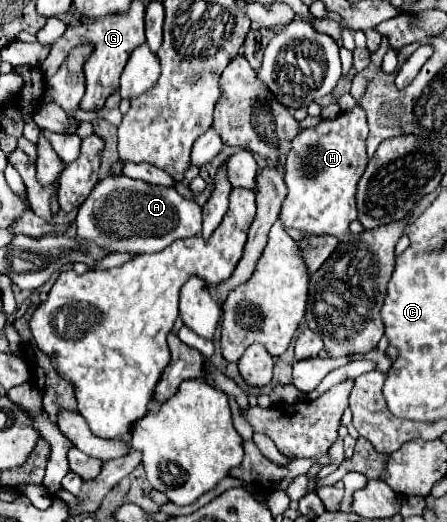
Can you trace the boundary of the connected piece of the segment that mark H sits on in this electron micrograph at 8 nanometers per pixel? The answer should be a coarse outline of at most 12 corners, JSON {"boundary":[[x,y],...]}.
{"boundary":[[361,107],[303,129],[283,227],[349,235],[369,163]]}

